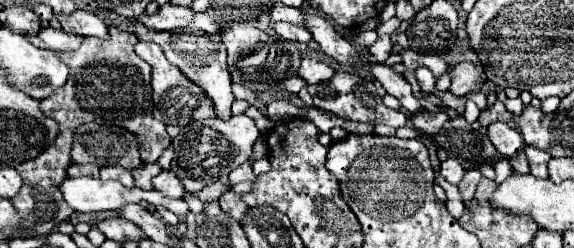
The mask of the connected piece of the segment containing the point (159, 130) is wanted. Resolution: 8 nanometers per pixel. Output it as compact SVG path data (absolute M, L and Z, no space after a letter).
M114 26L110 28L108 40L84 38L78 50L60 54L60 58L70 66L68 82L66 86L56 90L56 94L40 102L40 108L56 118L60 126L60 134L56 142L48 150L44 150L40 156L16 166L24 182L36 184L44 178L50 178L52 182L62 184L68 178L68 166L72 164L70 160L72 134L84 120L104 118L104 124L124 126L126 130L130 126L130 130L138 136L142 144L140 148L142 162L148 162L148 164L158 162L162 152L170 148L172 140L166 132L166 126L152 116L154 104L152 104L152 88L150 88L150 66L134 54L136 42L138 38L134 34Z

